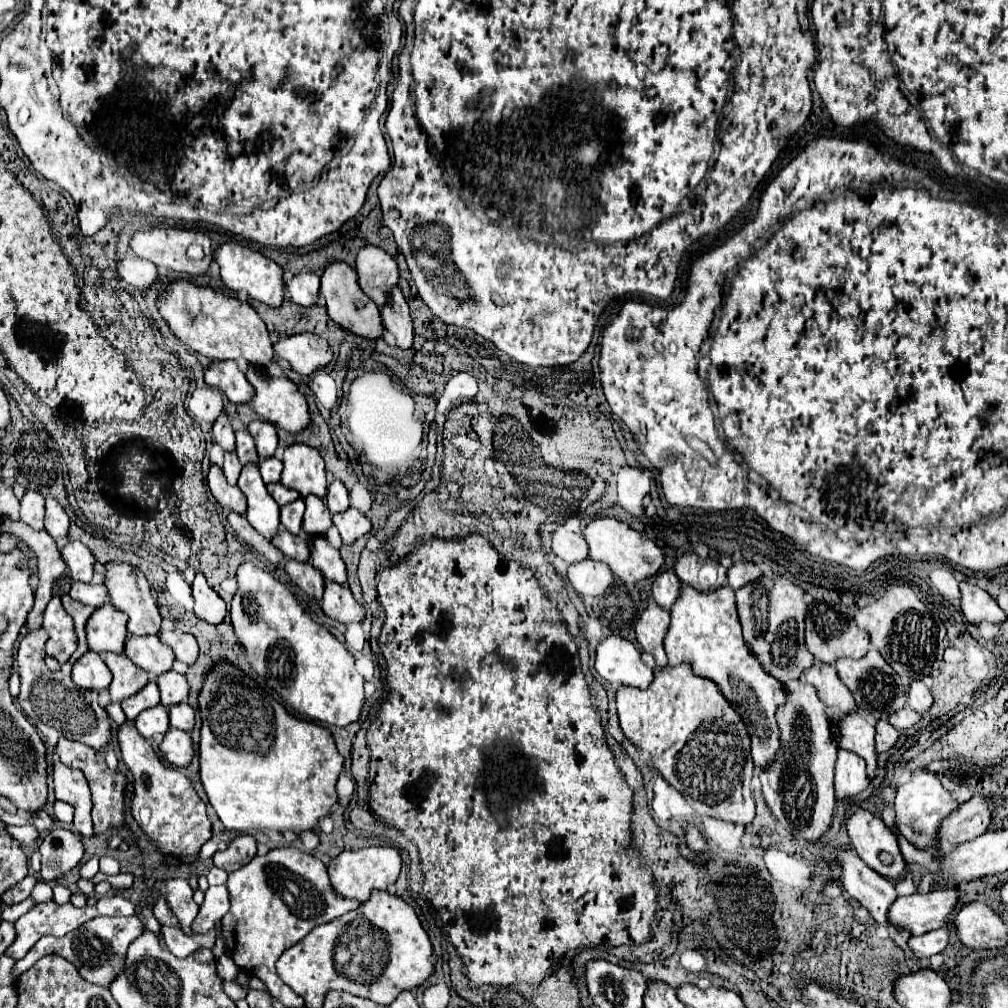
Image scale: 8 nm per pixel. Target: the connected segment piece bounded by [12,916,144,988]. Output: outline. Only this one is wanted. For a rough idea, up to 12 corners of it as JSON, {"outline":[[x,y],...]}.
{"outline":[[98,916],[56,940],[44,936],[12,968],[18,976],[44,954],[72,962],[108,988],[128,946],[144,932],[136,916]]}

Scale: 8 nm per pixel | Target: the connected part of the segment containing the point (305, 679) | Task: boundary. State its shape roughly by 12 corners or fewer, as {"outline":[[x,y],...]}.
{"outline":[[252,562],[232,626],[306,720],[360,718],[354,656]]}

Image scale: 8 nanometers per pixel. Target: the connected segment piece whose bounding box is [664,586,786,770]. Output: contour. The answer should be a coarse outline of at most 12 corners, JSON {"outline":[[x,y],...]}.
{"outline":[[682,586],[664,648],[736,706],[754,768],[786,692],[742,640],[734,590]]}

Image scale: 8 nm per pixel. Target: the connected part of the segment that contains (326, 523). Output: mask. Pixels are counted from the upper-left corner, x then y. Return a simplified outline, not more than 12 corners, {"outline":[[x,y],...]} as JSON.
{"outline":[[306,496],[302,532],[324,536],[332,526],[328,508]]}

